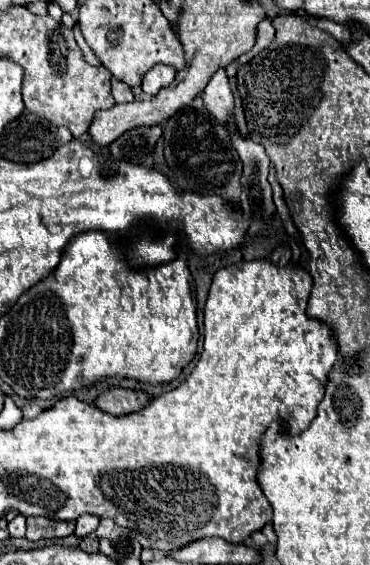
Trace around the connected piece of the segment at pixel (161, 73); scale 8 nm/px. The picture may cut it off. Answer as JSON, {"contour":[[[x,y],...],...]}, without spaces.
{"contour":[[[156,64],[142,80],[142,90],[148,96],[156,96],[162,88],[166,88],[170,82],[174,82],[176,70],[168,64]]]}

